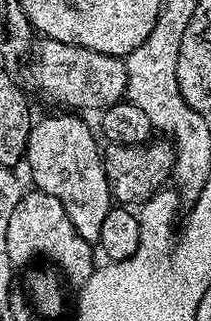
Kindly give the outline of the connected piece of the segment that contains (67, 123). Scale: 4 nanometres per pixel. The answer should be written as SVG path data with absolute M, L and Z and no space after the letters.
M78 113L50 115L33 124L26 146L25 166L30 166L33 186L48 193L64 205L68 221L76 225L76 233L92 245L97 244L104 217L108 217L112 200L106 174L102 168L100 143L94 140L94 131Z

